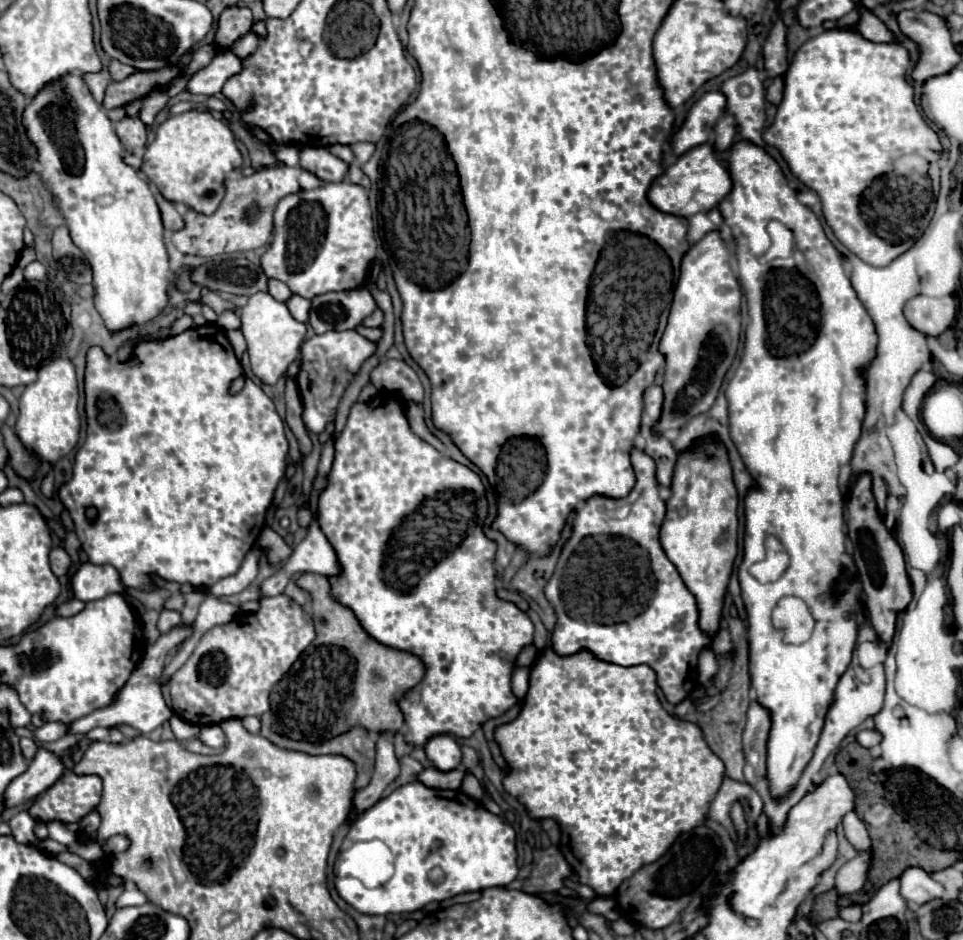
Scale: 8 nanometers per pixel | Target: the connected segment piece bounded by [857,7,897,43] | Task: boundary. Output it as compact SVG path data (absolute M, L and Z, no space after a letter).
M861 7L861 19L859 19L859 25L857 25L857 31L869 39L869 41L875 41L875 43L895 43L897 37L885 27L883 21L879 21L873 13L869 13L867 9Z

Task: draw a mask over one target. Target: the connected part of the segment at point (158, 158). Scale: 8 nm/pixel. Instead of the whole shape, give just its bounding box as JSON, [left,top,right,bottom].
[141,111,243,215]

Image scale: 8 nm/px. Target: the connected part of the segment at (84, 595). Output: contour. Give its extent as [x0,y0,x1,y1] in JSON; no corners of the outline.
[71,563,125,603]

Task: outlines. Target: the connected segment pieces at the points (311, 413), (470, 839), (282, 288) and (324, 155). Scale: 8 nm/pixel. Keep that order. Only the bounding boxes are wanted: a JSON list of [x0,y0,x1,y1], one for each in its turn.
[[297,331,377,433],[335,781,517,915],[269,279,293,301],[299,147,347,181]]

